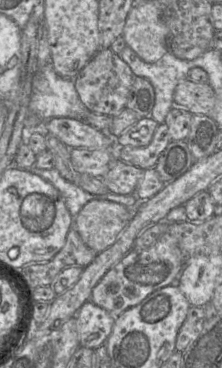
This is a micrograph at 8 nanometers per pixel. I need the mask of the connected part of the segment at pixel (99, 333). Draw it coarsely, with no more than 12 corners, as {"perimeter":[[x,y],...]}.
{"perimeter":[[91,300],[75,315],[80,346],[105,344],[115,318]]}

